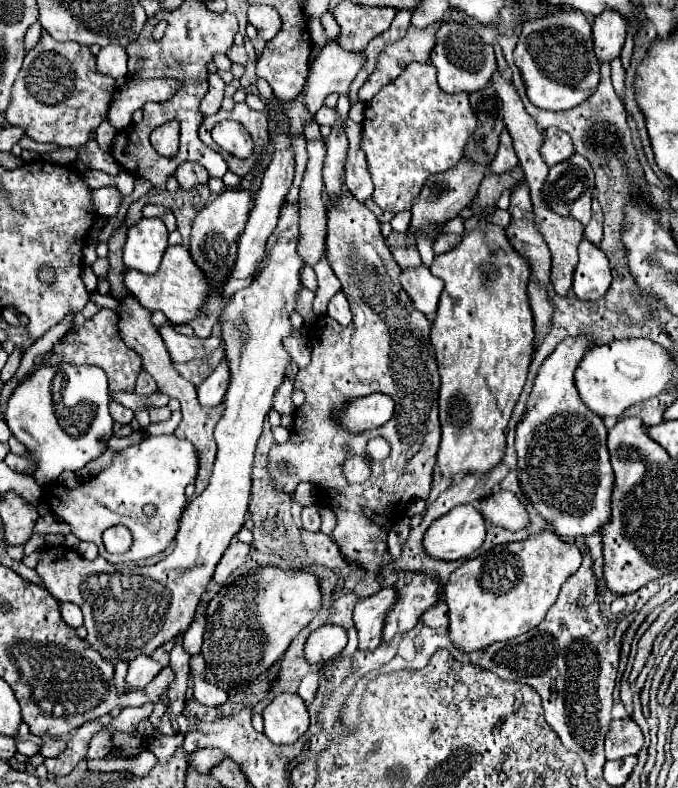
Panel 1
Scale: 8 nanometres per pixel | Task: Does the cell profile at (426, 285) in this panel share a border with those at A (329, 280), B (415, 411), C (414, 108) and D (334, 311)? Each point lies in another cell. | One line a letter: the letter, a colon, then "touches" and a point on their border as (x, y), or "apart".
A: apart
B: touches (410, 299)
C: apart
D: apart

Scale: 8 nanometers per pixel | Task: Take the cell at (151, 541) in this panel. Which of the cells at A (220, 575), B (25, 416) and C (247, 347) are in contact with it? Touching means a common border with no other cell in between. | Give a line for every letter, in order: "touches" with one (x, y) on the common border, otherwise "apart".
A: apart
B: touches (50, 482)
C: touches (118, 562)

